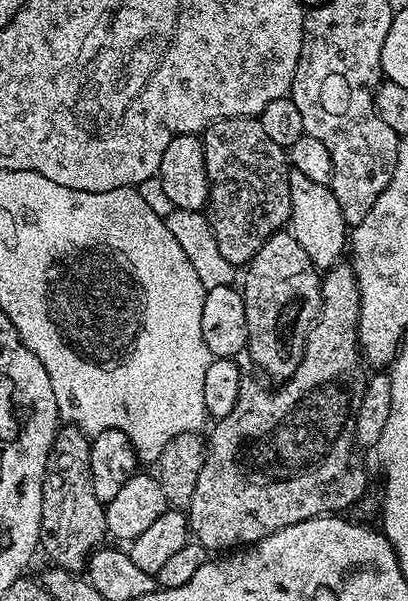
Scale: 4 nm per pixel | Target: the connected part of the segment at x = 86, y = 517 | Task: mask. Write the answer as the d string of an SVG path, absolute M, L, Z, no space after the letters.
M63 425L54 438L42 485L41 549L50 553L53 565L75 572L87 569L90 555L103 545L102 537L108 534L106 507L92 492L90 443L91 439L77 426Z

